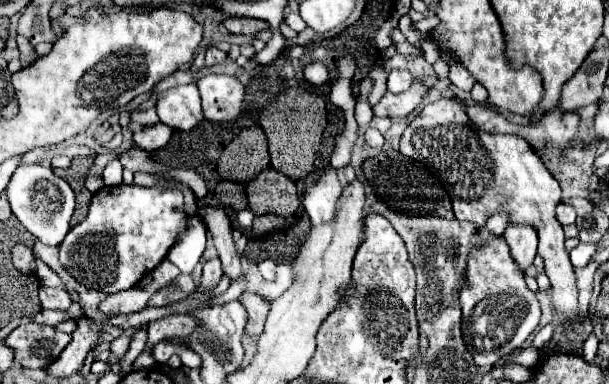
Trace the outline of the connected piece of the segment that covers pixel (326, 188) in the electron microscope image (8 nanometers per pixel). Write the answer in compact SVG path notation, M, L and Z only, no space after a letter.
M329 164L319 180L303 192L303 206L311 218L311 224L323 224L335 218L335 204L341 196L341 182L337 178L337 170Z

